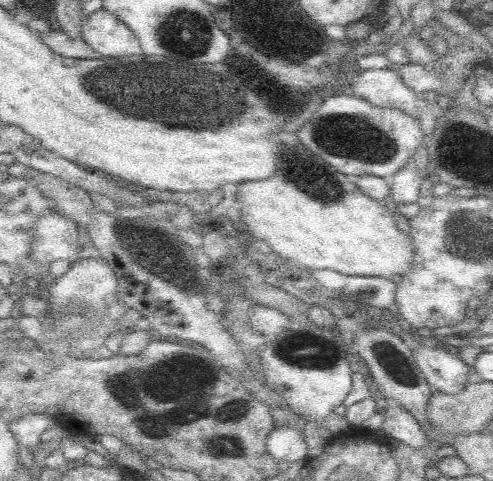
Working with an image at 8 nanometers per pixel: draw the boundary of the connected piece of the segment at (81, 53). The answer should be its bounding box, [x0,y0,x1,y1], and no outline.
[37,29,97,59]

